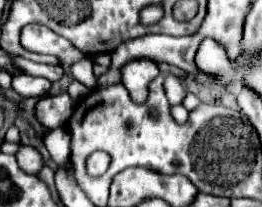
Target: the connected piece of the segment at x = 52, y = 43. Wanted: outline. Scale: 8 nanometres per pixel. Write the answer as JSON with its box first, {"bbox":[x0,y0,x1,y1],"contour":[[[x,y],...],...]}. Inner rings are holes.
{"bbox":[22,24,86,72],"contour":[[[28,24],[22,28],[22,46],[36,54],[58,56],[66,72],[70,72],[70,66],[74,62],[86,58],[66,38],[58,36],[56,32],[52,32],[48,26],[42,26],[42,24]]]}

